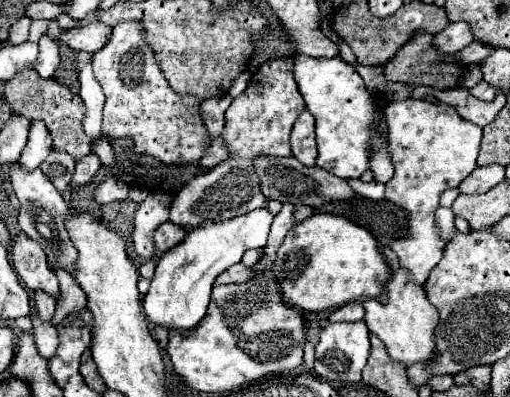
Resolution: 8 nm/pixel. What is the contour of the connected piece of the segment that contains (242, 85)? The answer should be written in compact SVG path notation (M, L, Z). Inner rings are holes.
M246 70L246 72L242 72L242 74L240 74L240 76L238 76L238 78L232 82L232 88L230 88L230 92L228 92L228 94L230 94L232 98L240 96L240 94L246 90L246 86L248 86L250 76L252 76L252 74L250 74L248 70Z

